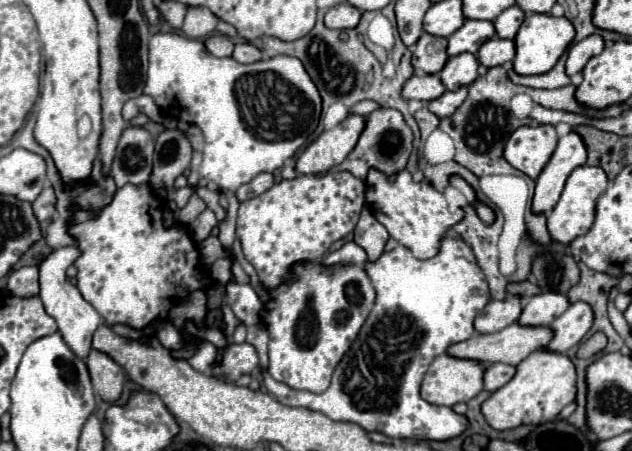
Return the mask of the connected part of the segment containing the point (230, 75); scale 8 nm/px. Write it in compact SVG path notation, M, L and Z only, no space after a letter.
M156 33L150 39L148 70L144 82L144 93L154 97L156 105L172 117L172 101L190 113L188 121L198 125L204 133L204 155L200 163L200 177L206 183L214 183L220 189L236 191L240 185L250 183L260 173L272 173L284 165L286 159L294 157L296 151L308 141L320 121L322 97L312 83L304 65L296 57L278 55L268 61L252 65L236 63L232 57L214 57L200 39L188 39L176 33Z

